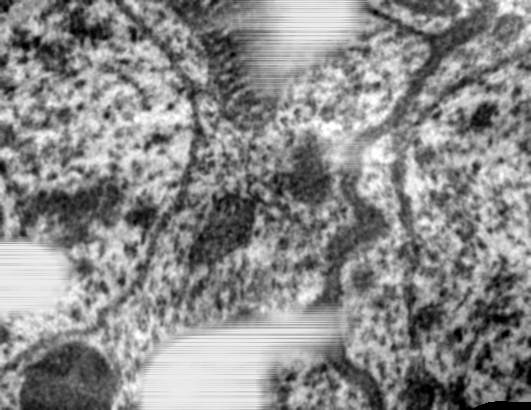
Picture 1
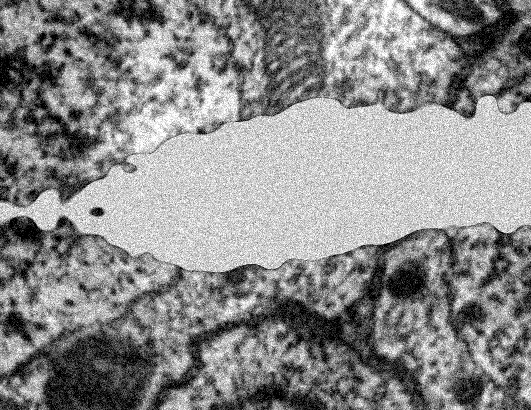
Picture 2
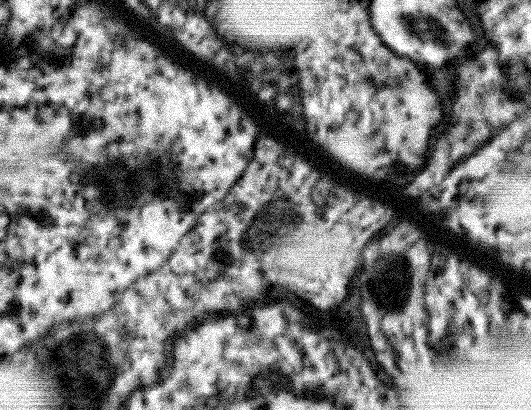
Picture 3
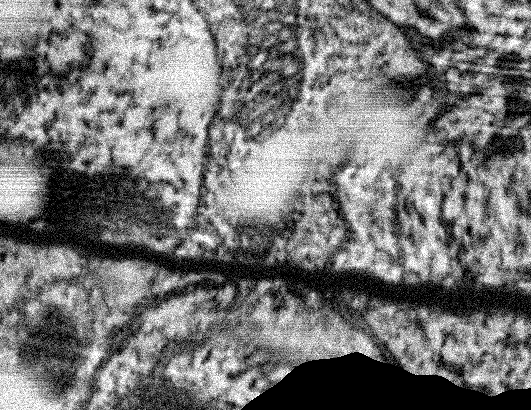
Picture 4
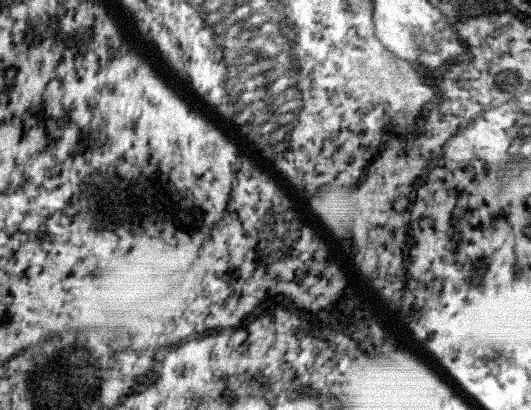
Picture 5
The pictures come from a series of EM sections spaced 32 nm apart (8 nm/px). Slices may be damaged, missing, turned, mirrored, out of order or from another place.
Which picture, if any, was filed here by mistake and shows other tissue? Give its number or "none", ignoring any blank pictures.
none

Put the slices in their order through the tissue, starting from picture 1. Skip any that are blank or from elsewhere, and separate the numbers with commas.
1, 2, 3, 5, 4

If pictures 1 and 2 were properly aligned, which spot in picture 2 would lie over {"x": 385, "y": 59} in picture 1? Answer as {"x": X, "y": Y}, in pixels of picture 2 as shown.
{"x": 427, "y": 62}

